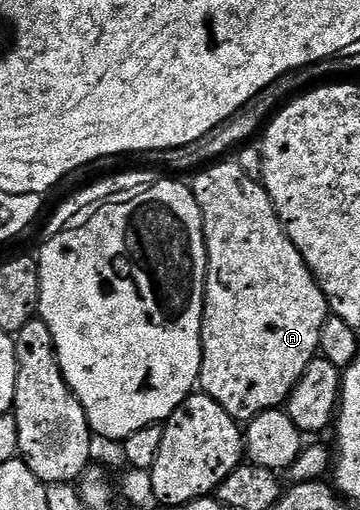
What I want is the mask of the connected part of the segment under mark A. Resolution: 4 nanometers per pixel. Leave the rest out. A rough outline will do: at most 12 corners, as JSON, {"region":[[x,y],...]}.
{"region":[[191,182],[207,252],[199,386],[284,407],[331,311],[261,182]]}

